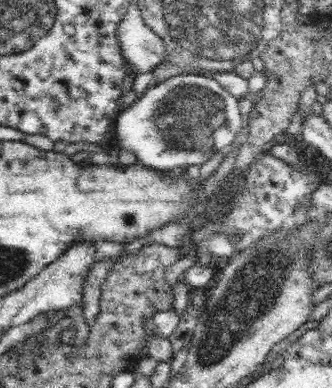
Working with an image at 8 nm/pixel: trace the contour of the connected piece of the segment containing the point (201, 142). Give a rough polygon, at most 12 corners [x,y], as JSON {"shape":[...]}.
{"shape":[[212,78],[143,81],[116,145],[160,174],[229,148],[239,99]]}

